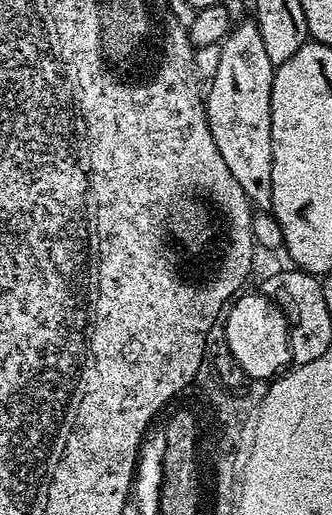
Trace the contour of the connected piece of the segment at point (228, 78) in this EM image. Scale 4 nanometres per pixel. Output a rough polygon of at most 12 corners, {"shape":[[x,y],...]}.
{"shape":[[257,22],[222,40],[208,129],[251,204],[272,201],[272,81]]}

